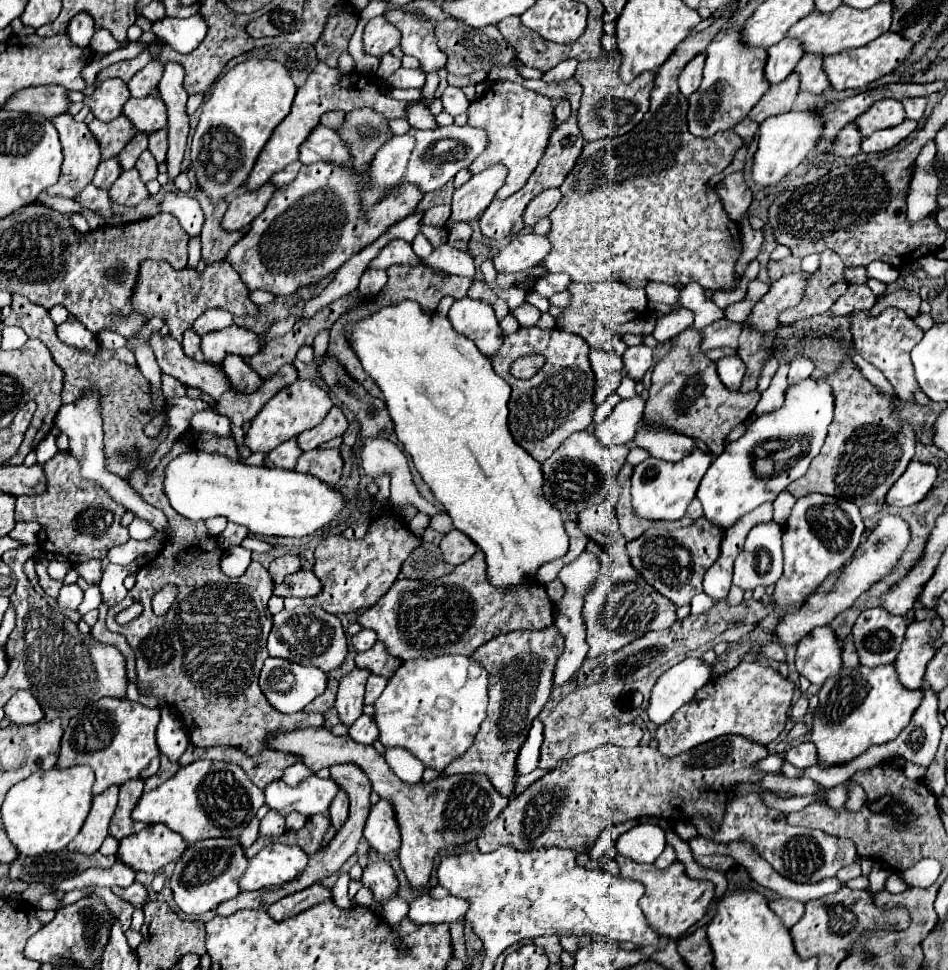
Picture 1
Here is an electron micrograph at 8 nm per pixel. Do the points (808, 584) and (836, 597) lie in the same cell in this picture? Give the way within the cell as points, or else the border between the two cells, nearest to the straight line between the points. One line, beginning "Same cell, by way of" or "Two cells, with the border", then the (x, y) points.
Two cells, with the border (780, 620), (784, 619), (786, 615), (790, 615), (790, 613), (799, 611), (804, 606), (806, 599), (817, 592)

